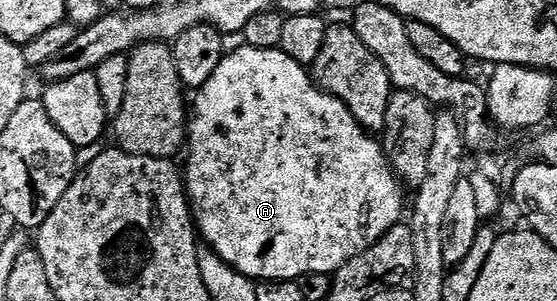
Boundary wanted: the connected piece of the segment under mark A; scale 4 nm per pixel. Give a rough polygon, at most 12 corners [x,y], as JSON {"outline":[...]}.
{"outline":[[229,50],[182,171],[253,281],[331,276],[405,214],[298,61]]}

